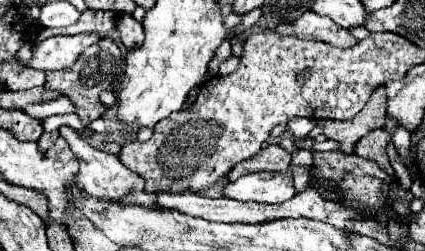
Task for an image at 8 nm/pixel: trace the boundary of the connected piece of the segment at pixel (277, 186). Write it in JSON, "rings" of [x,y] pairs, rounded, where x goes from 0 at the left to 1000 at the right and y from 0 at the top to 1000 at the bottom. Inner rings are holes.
{"rings":[[[591,689],[525,745],[525,785],[553,801],[605,801],[656,817],[694,777],[680,689]]]}

